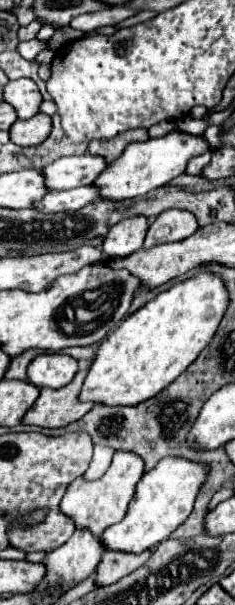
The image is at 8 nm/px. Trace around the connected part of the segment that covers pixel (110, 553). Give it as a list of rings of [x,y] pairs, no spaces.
[[[107,550],[103,554],[99,566],[97,566],[97,578],[95,582],[99,586],[115,584],[119,578],[131,574],[139,566],[143,566],[143,560],[151,558],[153,550],[147,550],[147,554],[119,554],[117,550]]]

